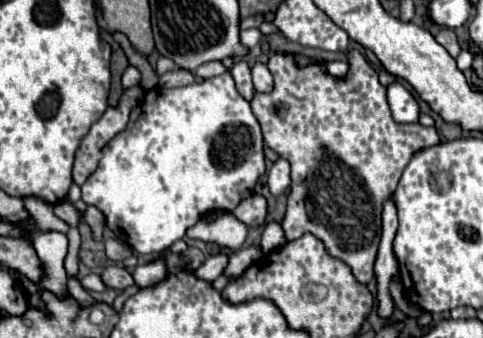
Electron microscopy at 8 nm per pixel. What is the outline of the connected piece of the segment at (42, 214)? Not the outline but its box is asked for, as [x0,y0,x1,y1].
[23,197,63,230]

